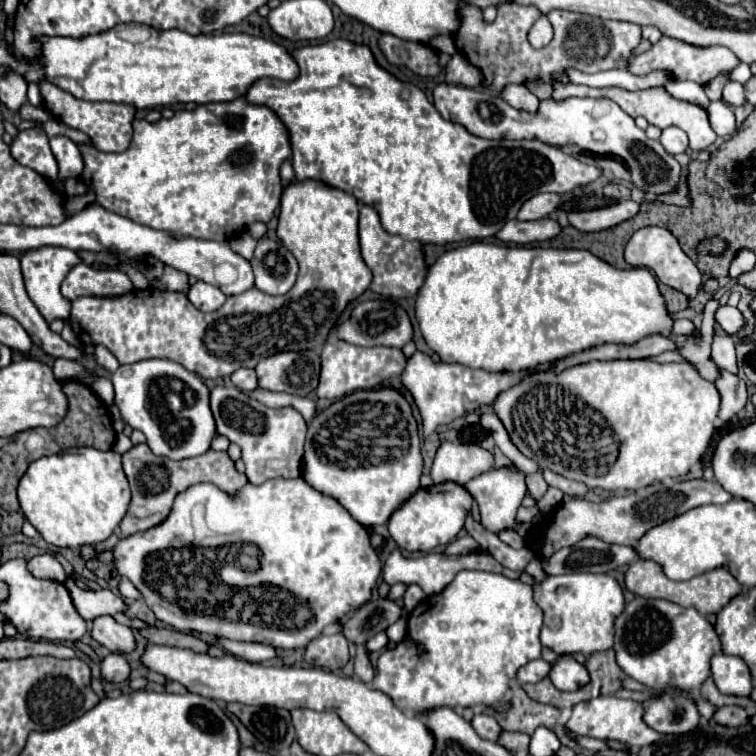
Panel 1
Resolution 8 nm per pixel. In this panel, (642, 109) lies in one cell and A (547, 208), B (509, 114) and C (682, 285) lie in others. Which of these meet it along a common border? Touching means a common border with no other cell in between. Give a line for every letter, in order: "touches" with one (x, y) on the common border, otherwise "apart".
A: apart
B: touches (597, 97)
C: apart

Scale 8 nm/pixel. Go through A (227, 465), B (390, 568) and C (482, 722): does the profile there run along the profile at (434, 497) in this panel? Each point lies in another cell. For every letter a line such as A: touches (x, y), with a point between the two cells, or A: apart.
A: apart
B: touches (427, 552)
C: apart

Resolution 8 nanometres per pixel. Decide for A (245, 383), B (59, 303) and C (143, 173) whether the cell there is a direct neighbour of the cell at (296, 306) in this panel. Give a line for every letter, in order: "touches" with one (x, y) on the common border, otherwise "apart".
A: touches (241, 367)
B: touches (70, 311)
C: touches (280, 197)

